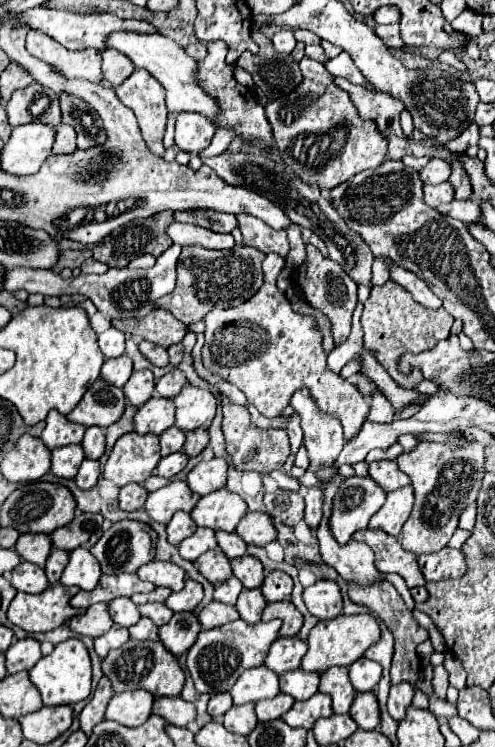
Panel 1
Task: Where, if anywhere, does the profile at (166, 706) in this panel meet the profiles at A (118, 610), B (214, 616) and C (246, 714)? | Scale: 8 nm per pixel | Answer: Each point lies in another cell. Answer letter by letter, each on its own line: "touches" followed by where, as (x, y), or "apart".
A: apart
B: apart
C: apart

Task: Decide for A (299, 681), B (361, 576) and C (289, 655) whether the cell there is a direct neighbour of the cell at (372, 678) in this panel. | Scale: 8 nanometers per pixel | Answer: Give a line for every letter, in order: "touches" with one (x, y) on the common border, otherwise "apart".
A: apart
B: apart
C: apart

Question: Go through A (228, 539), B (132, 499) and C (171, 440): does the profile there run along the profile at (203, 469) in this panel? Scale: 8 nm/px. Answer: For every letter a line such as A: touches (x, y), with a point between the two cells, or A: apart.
A: apart
B: apart
C: apart

